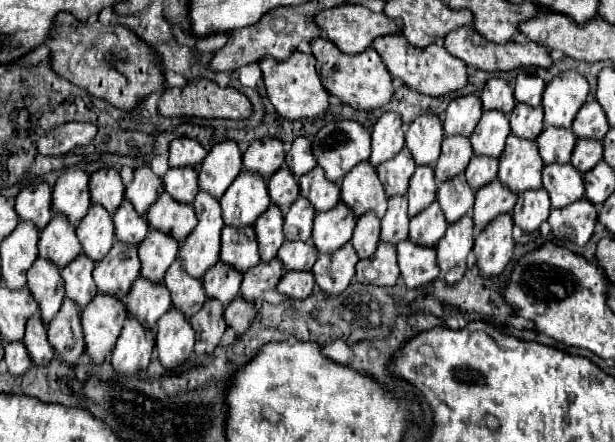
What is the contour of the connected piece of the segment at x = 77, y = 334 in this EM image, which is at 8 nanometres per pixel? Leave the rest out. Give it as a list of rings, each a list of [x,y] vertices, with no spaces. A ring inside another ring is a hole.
[[[64,298],[60,312],[48,324],[48,336],[50,336],[52,348],[60,356],[64,356],[68,364],[74,364],[78,356],[84,352],[86,344],[84,344],[84,332],[80,326],[80,306],[74,300]]]

